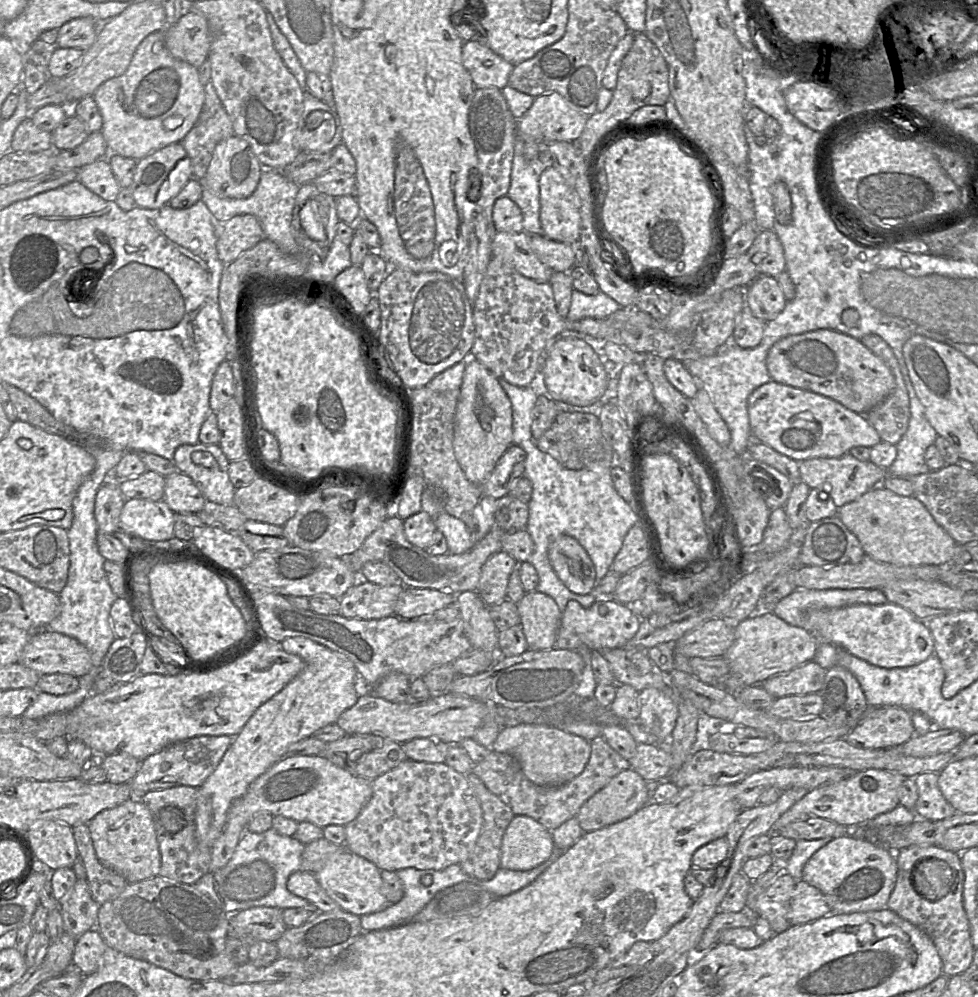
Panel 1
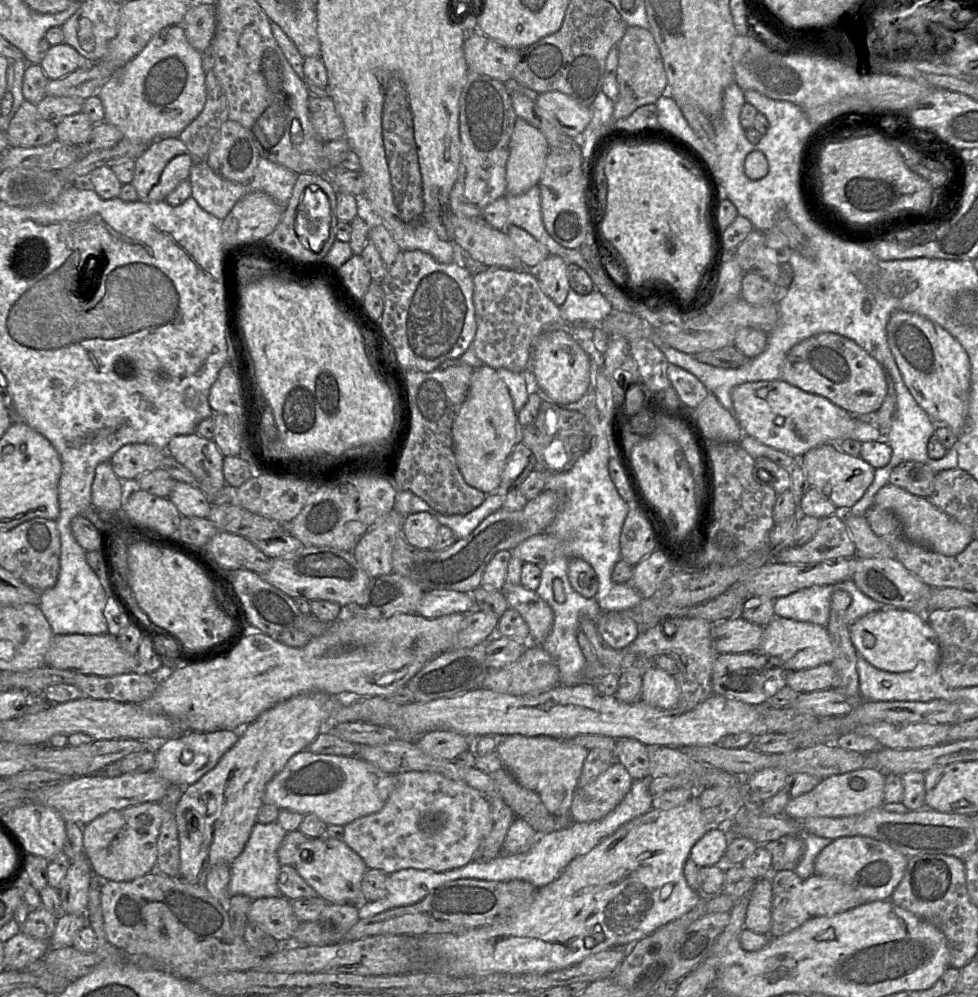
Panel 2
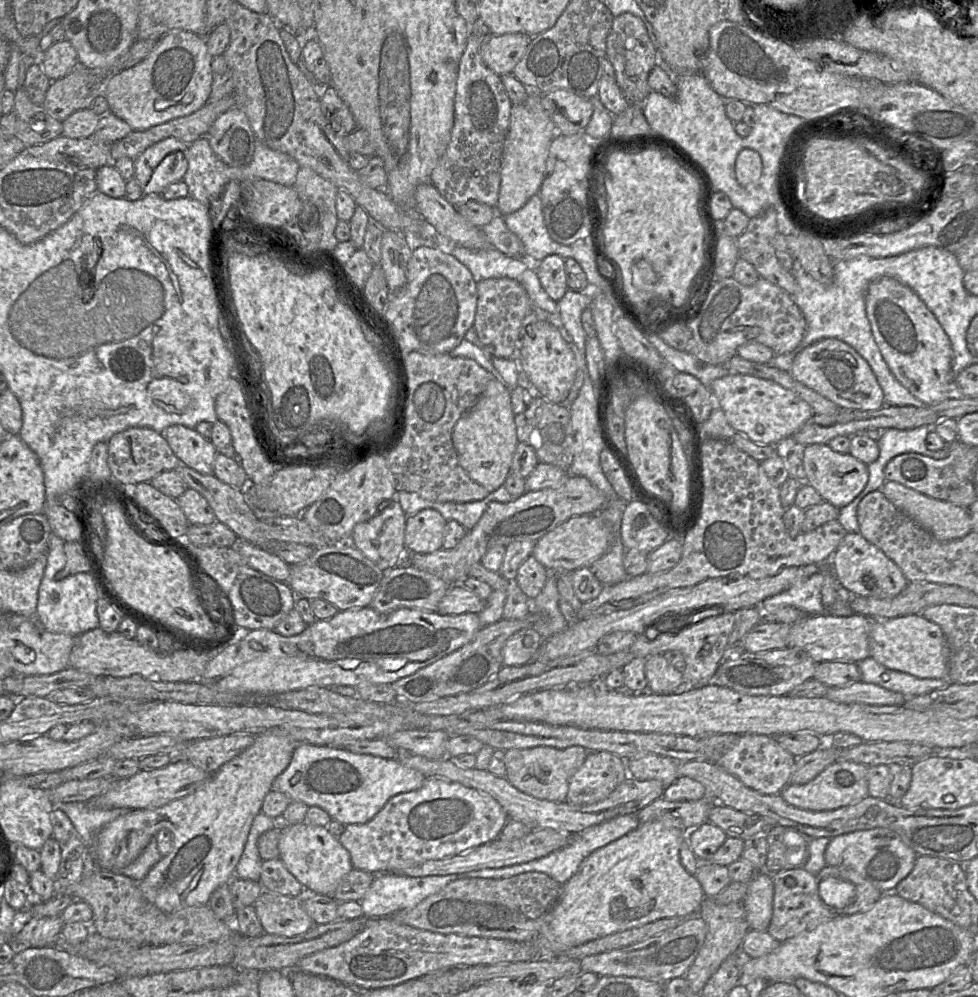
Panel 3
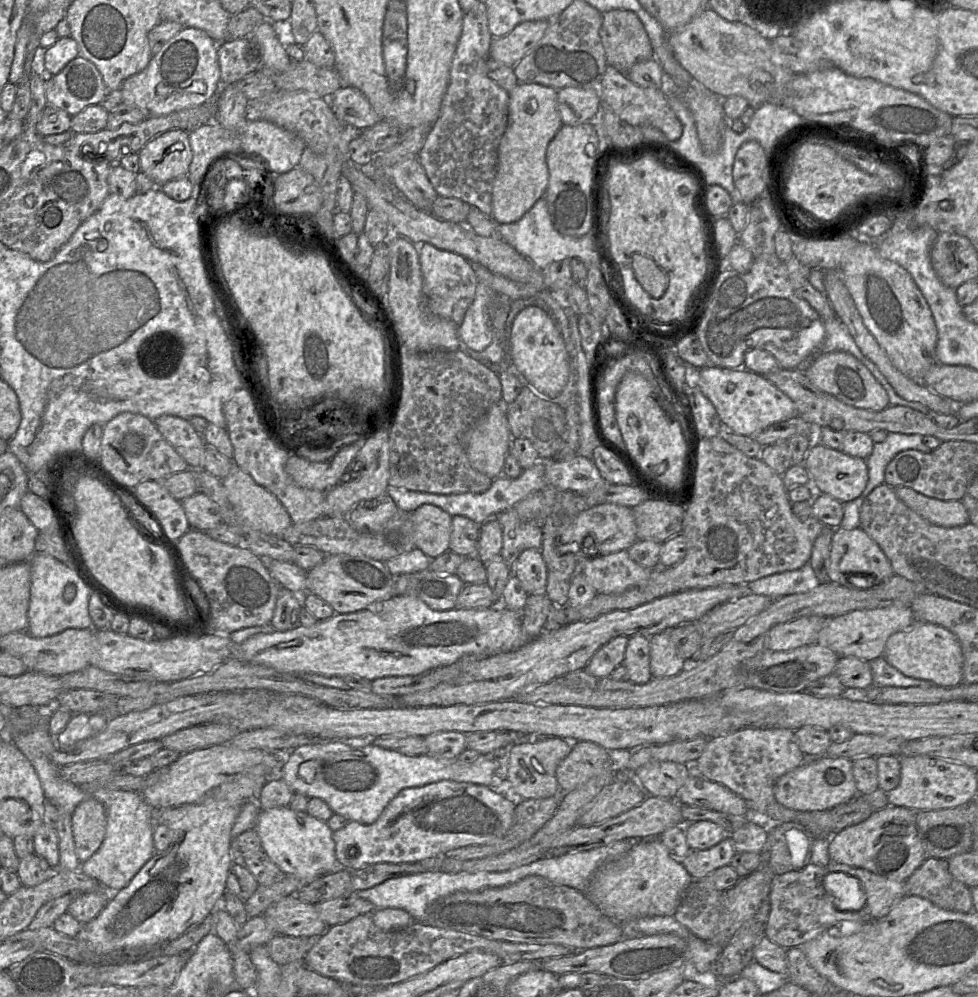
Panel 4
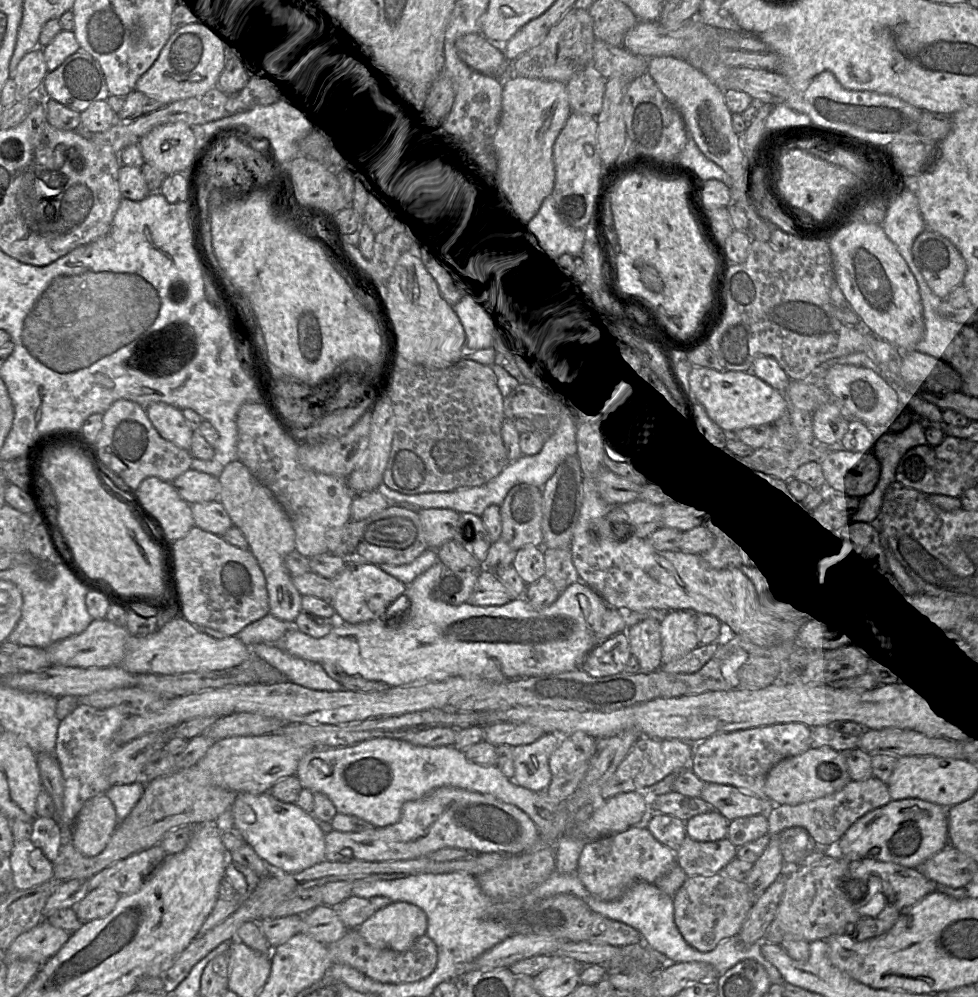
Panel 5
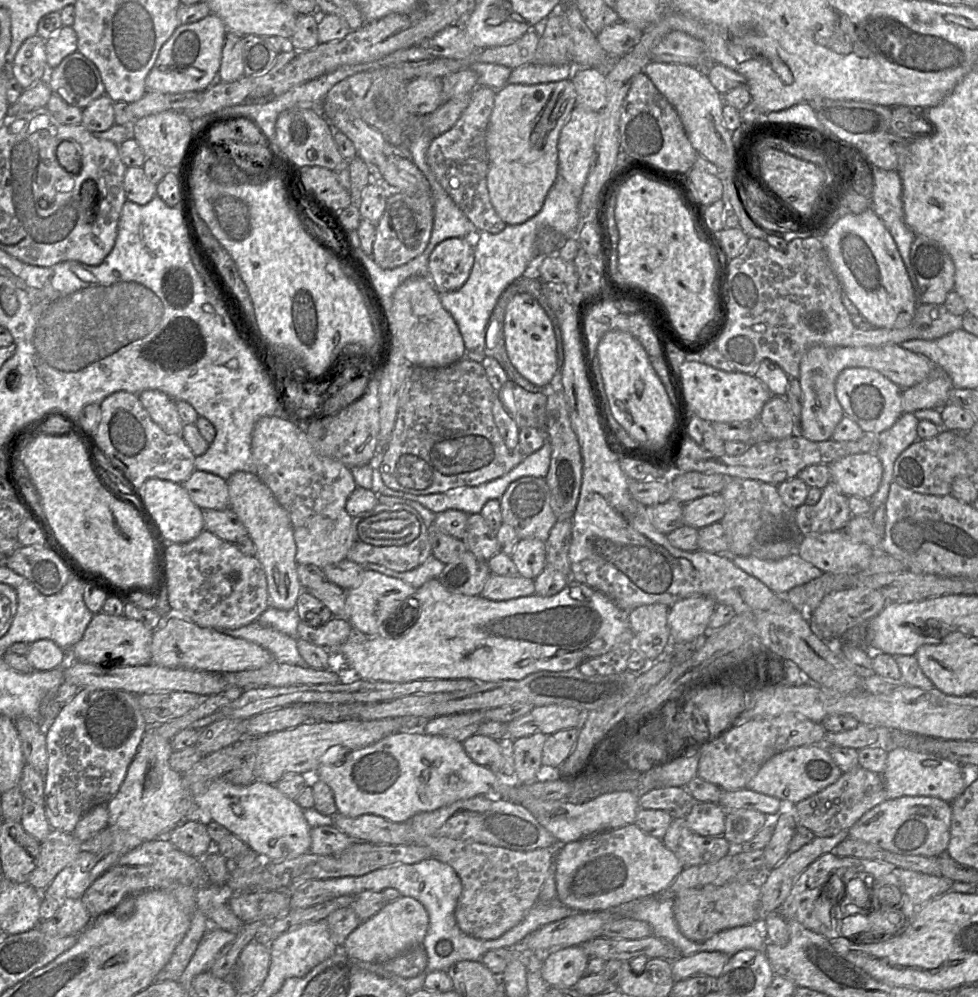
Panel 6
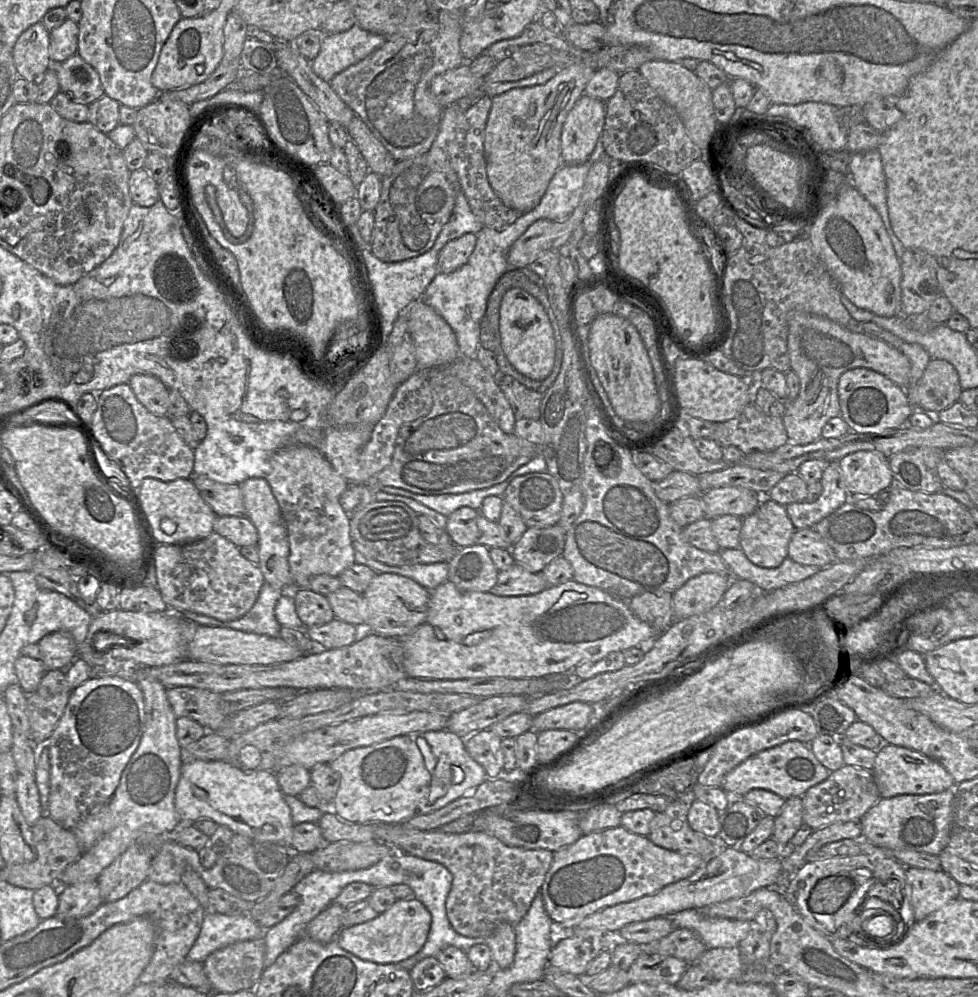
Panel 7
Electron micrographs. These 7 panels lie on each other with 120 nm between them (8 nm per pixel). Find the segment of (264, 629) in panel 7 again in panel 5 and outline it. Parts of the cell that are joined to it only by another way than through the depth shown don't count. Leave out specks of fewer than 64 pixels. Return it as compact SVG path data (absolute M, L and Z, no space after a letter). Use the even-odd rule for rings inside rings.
M260 643L249 648L254 656L279 670L290 682L318 691L345 690L327 675L321 664L293 656L277 644Z

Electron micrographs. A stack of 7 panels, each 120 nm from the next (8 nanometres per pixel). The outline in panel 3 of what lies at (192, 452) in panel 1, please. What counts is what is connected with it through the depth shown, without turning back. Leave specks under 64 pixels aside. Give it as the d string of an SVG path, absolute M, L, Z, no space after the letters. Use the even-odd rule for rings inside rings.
M181 424L166 427L161 433L181 462L206 475L214 475L217 450L210 439L204 438L195 428Z

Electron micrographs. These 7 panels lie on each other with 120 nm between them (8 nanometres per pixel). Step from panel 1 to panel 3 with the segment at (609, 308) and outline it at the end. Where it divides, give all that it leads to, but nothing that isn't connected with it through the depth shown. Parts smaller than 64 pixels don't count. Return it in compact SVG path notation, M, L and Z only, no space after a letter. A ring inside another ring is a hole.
M567 290L564 296L557 302L561 321L571 336L577 352L585 354L586 334L584 332L581 314L589 308L592 300L590 293L578 293Z

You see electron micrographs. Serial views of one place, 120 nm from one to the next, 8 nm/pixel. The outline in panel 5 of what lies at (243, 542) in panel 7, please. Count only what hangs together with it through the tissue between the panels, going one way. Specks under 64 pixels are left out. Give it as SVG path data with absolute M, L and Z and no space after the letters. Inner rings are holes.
M219 500L190 505L195 523L194 527L222 536L233 525Z

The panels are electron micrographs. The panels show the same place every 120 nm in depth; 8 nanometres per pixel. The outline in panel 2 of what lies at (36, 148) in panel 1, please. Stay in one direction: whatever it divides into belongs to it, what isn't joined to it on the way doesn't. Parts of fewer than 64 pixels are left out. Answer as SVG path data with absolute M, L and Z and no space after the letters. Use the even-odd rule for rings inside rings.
M24 100L8 122L7 137L9 147L43 146L57 138L56 125L45 120L35 104Z

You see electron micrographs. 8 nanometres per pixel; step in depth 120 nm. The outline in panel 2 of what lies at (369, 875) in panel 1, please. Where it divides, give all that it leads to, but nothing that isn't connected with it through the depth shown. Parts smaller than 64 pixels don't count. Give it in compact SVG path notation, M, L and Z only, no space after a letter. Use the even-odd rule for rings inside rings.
M326 836L309 838L302 845L300 857L302 861L294 868L299 875L323 898L328 904L354 904L359 906L366 902L361 890L361 882L368 870L363 859L342 840Z

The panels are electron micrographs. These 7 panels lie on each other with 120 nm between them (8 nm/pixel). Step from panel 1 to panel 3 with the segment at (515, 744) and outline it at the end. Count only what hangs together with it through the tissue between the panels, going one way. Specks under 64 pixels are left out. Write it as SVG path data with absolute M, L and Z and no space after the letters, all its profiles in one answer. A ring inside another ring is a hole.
M550 746L512 748L505 751L506 778L521 792L538 799L565 802L571 777L583 765L589 751L582 746L558 749Z

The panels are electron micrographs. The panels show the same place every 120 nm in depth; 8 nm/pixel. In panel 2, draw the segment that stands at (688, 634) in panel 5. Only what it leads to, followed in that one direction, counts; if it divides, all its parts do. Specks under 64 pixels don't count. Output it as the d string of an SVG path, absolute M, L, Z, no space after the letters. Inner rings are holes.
M656 665L642 677L641 699L656 708L671 710L679 702L679 688L675 677Z

